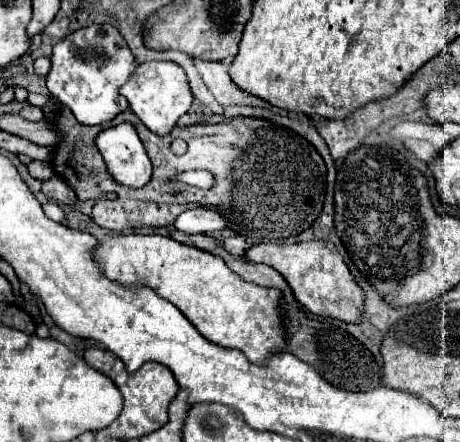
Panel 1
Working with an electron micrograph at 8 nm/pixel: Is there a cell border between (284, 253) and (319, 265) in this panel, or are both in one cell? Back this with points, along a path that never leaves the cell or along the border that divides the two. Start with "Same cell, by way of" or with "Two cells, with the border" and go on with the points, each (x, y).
Same cell, by way of (302, 256)

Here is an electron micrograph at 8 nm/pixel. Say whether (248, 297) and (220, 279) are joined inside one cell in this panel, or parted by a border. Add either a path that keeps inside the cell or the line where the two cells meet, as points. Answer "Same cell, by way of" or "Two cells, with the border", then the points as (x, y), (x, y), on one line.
Same cell, by way of (236, 283)

